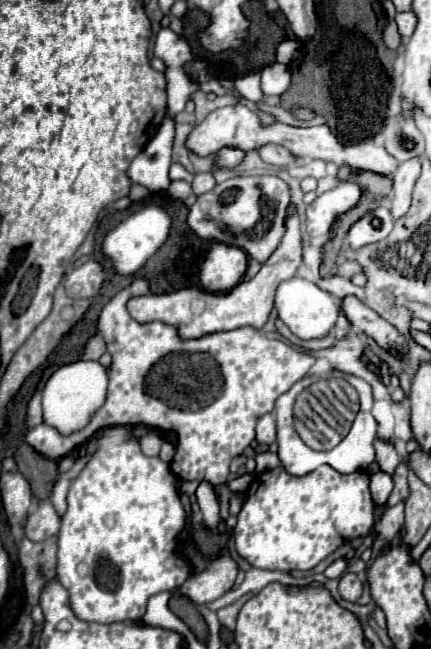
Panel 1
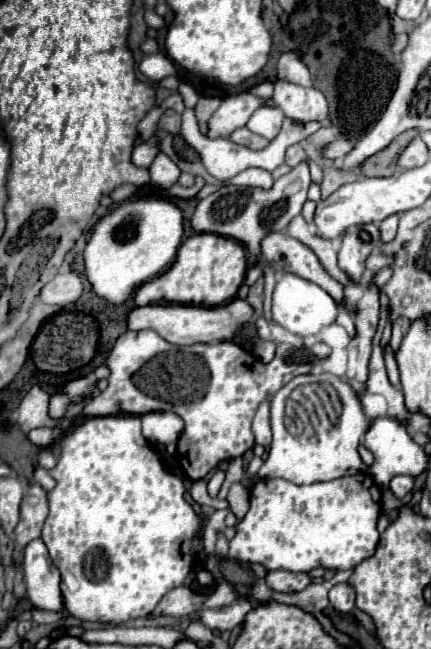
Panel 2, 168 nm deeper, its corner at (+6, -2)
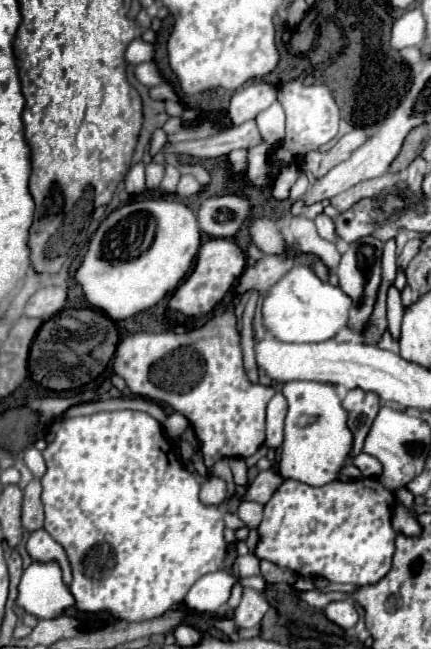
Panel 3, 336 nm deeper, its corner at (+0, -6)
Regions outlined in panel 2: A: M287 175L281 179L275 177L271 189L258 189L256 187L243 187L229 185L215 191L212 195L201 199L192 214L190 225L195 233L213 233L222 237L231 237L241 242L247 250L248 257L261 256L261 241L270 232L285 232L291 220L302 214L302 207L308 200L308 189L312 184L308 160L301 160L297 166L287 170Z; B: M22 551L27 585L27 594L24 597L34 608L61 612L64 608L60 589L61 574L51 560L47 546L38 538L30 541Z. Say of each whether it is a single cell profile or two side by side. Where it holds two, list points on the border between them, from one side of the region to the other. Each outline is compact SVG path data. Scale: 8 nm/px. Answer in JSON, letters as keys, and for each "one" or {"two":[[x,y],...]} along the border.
{"A":"one","B":"one"}

